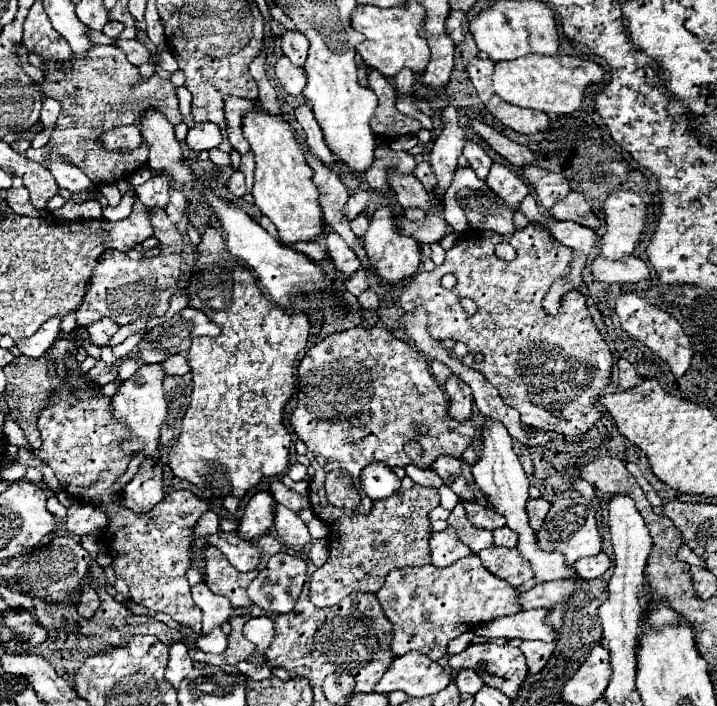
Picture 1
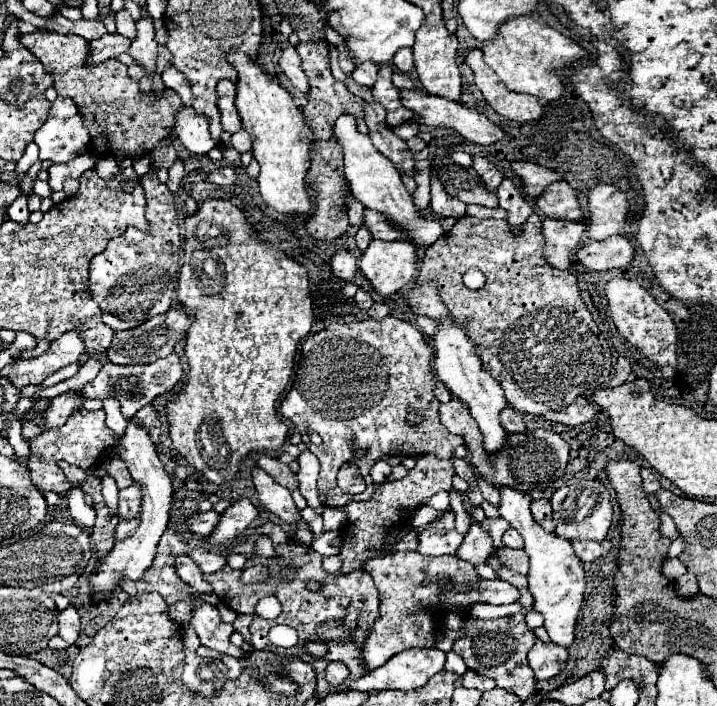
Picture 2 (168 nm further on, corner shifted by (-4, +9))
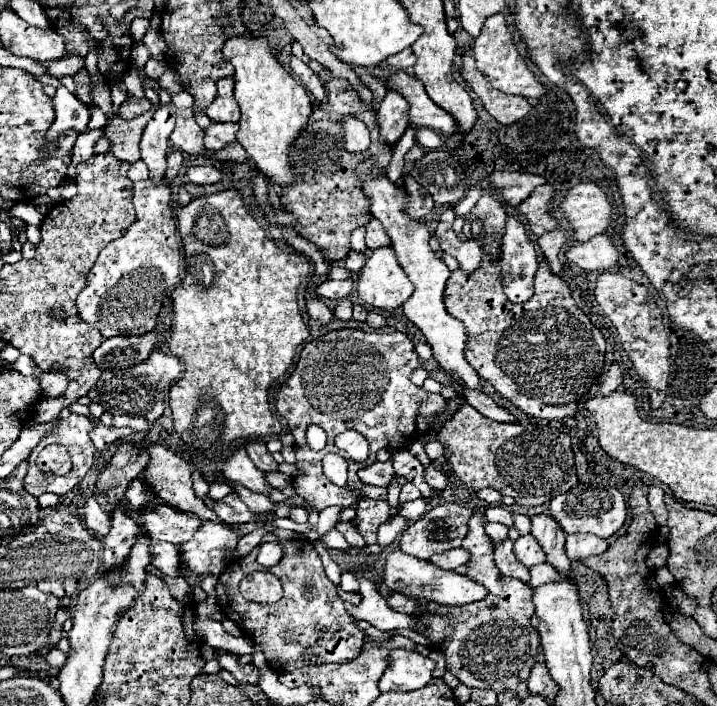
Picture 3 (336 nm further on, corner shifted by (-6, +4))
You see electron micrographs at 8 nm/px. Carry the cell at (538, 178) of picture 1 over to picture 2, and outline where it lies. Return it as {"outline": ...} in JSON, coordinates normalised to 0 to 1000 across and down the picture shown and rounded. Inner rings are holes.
{"outline":[[[715,229],[713,232],[715,244],[729,255],[729,272],[738,278],[738,280],[749,280],[755,278],[755,272],[768,261],[768,258],[777,258],[782,255],[782,246],[760,238],[760,235],[752,235],[752,232],[743,232],[743,229]]]}

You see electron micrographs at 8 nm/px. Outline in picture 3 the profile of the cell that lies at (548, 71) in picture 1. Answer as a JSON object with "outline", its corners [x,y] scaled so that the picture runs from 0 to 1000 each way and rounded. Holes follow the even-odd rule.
{"outline":[[[688,21],[676,30],[676,38],[674,38],[671,50],[660,61],[660,78],[665,84],[668,101],[674,101],[688,115],[690,126],[699,126],[707,135],[749,137],[749,140],[763,132],[763,126],[749,115],[749,109],[743,109],[743,103],[738,101],[738,95],[735,95],[732,84],[727,81],[721,64],[715,61],[713,44],[710,44],[702,21]]]}

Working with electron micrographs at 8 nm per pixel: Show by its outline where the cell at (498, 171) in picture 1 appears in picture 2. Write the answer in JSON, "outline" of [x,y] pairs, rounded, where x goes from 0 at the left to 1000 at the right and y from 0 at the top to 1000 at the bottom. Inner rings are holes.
{"outline":[[[710,252],[702,255],[699,266],[693,269],[693,280],[696,280],[696,292],[707,300],[710,326],[718,334],[724,334],[727,326],[729,326],[729,317],[735,314],[735,309],[743,300],[741,289],[732,283],[732,278],[727,275],[727,269]]]}

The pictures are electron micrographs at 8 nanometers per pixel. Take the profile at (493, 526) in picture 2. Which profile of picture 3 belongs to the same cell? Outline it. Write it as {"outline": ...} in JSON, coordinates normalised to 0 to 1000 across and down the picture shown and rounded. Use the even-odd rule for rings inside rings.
{"outline":[[[710,761],[702,763],[699,769],[690,769],[688,789],[690,789],[690,800],[702,814],[713,814],[738,826],[738,806],[715,786],[715,766]]]}

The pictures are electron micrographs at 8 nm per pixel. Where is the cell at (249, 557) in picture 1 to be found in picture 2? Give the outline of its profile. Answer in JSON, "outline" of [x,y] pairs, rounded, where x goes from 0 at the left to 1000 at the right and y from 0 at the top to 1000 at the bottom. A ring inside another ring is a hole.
{"outline":[[[300,722],[272,725],[272,728],[264,728],[264,731],[261,731],[258,748],[261,748],[261,754],[266,754],[266,756],[289,759],[289,756],[303,745],[303,737],[305,737],[305,728],[303,728]]]}

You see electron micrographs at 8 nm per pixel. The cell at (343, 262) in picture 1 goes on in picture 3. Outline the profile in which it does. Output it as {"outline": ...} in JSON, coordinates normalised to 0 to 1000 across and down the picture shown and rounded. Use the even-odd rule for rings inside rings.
{"outline":[[[456,395],[453,401],[445,404],[442,418],[456,421],[456,424],[478,424],[490,415],[490,409],[492,409],[492,395],[478,395],[478,398]]]}

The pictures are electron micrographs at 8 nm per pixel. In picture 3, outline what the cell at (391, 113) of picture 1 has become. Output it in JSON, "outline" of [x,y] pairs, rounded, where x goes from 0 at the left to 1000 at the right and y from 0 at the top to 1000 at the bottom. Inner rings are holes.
{"outline":[[[543,126],[526,152],[526,171],[529,171],[526,177],[531,186],[534,203],[545,205],[565,188],[565,183],[570,180],[568,157],[570,157],[568,143],[562,143],[562,137],[556,132]]]}

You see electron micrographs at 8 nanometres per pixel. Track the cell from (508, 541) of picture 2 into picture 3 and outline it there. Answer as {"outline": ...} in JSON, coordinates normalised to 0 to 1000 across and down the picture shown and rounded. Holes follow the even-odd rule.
{"outline":[[[727,758],[721,766],[718,766],[718,789],[741,803],[741,800],[749,800],[749,797],[757,797],[763,789],[757,783],[757,778],[752,778],[752,769],[746,766],[746,761],[741,758]]]}

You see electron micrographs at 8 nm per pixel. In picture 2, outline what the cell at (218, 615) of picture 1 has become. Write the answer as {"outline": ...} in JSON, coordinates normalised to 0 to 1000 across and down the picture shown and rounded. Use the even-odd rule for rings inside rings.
{"outline":[[[247,788],[244,793],[244,807],[247,807],[247,816],[261,824],[269,836],[275,839],[294,839],[294,830],[283,822],[283,810],[278,807],[278,802],[269,796],[266,788]]]}

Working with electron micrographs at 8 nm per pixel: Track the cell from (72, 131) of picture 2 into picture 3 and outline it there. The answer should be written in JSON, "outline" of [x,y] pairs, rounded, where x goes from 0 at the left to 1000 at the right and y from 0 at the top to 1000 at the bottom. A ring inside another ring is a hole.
{"outline":[[[82,123],[74,137],[77,152],[77,171],[71,183],[63,191],[60,205],[54,208],[57,225],[71,222],[79,214],[82,194],[88,194],[93,186],[105,186],[107,191],[124,186],[124,154],[107,143],[102,132],[96,132],[91,123]]]}

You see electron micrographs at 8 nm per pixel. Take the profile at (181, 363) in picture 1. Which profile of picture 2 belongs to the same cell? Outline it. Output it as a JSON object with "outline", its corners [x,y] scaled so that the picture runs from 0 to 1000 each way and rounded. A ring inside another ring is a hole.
{"outline":[[[236,501],[227,510],[216,510],[211,516],[191,516],[191,518],[160,518],[149,513],[138,524],[138,530],[113,550],[113,558],[116,564],[138,564],[138,567],[163,564],[169,572],[169,586],[180,595],[183,589],[188,589],[191,581],[211,572],[219,561],[236,555],[252,538],[252,533],[255,533],[255,521],[247,501]]]}

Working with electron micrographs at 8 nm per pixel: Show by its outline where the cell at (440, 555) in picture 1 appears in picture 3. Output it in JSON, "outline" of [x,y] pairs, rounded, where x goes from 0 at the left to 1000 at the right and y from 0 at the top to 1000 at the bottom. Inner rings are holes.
{"outline":[[[621,712],[621,715],[607,715],[590,729],[582,741],[570,744],[556,766],[559,780],[582,789],[582,792],[598,792],[607,783],[618,783],[623,778],[637,778],[643,775],[646,761],[651,758],[651,738],[657,732],[657,721],[643,718],[637,712]]]}

